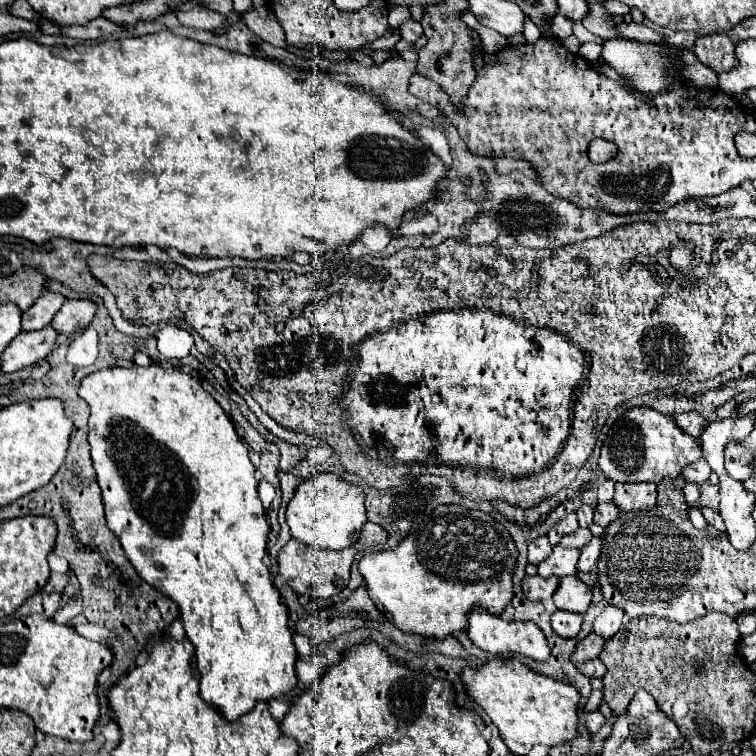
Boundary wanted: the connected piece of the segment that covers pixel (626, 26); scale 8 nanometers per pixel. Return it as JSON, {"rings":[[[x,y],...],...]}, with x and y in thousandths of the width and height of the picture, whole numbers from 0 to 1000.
{"rings":[[[816,30],[813,33],[816,44],[824,49],[824,52],[843,52],[843,54],[856,54],[856,57],[872,57],[877,54],[877,49],[866,41],[861,41],[858,36],[853,36],[851,30]]]}

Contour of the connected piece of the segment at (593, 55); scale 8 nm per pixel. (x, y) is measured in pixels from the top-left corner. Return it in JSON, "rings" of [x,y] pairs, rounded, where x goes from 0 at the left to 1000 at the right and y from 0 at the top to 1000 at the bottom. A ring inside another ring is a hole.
{"rings":[[[771,57],[766,65],[766,73],[776,81],[790,81],[795,75],[795,60],[790,57]]]}

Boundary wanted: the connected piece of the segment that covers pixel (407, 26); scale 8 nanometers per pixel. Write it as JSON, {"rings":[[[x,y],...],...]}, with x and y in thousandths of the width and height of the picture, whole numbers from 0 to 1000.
{"rings":[[[538,28],[538,30],[533,30],[533,33],[528,36],[528,41],[530,41],[530,52],[536,52],[538,57],[546,60],[546,57],[557,49],[560,36],[557,36],[557,30],[552,30],[552,28]]]}

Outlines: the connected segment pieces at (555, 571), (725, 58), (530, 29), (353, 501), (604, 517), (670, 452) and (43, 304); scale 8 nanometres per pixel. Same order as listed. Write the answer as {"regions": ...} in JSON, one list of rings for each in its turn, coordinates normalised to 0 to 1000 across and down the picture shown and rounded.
{"regions":[[[[737,721],[731,731],[713,747],[713,761],[716,763],[753,763],[763,758],[763,742],[766,742],[766,729],[763,726],[747,726]]],[[[959,44],[925,46],[919,52],[917,70],[930,86],[940,89],[948,97],[956,97],[956,94],[967,94],[975,86],[970,62],[972,60],[967,57],[967,52]]],[[[697,21],[694,22],[692,45],[697,57],[708,57],[716,48],[714,40]]],[[[422,626],[403,634],[390,647],[388,660],[380,668],[380,694],[385,708],[419,726],[456,726],[470,718],[483,694],[483,652],[478,644],[454,636],[443,626]]],[[[790,665],[790,671],[787,671],[787,692],[792,692],[795,697],[803,697],[816,684],[819,684],[819,673],[816,673],[813,665]]],[[[861,538],[829,541],[803,570],[795,591],[792,618],[811,639],[874,639],[877,631],[893,634],[903,618],[927,607],[925,583],[906,573],[890,552]]],[[[60,385],[46,398],[46,403],[30,414],[30,438],[49,438],[65,430],[73,414],[83,406],[83,401],[86,401],[86,393],[81,388]]]]}

